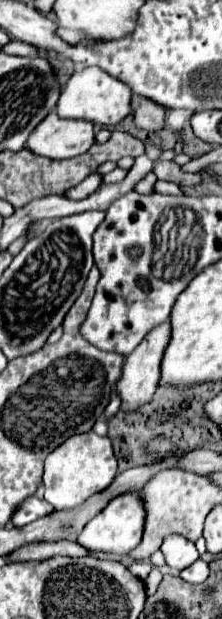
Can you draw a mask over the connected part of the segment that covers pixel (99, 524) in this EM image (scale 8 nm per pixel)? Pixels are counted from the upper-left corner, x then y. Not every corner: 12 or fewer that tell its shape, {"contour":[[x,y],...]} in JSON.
{"contour":[[136,492],[110,500],[78,534],[90,552],[128,554],[142,540]]}

